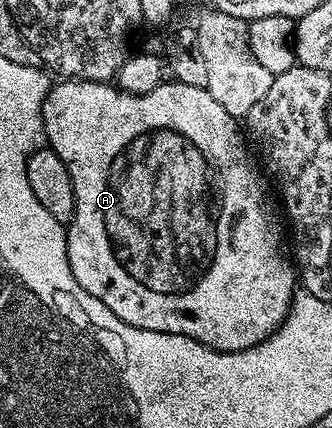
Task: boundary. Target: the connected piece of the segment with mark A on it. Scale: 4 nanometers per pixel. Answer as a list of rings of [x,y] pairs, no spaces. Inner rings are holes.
[[[65,78],[60,82],[62,84],[54,83],[50,87],[43,102],[41,117],[48,147],[67,166],[67,174],[73,183],[73,219],[68,221],[65,241],[69,269],[75,274],[79,286],[85,288],[87,294],[99,298],[99,302],[103,302],[103,306],[107,306],[117,318],[123,318],[123,322],[131,326],[139,326],[139,330],[183,334],[220,352],[242,352],[267,339],[289,313],[299,280],[290,257],[281,253],[282,217],[279,212],[277,217],[276,210],[269,208],[265,184],[261,181],[262,173],[255,160],[253,165],[253,160],[249,157],[246,137],[234,116],[227,114],[227,110],[223,110],[223,106],[219,106],[219,102],[211,98],[208,88],[199,86],[163,82],[155,90],[151,90],[151,94],[136,96],[100,80]]]

